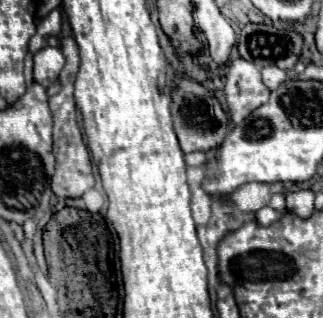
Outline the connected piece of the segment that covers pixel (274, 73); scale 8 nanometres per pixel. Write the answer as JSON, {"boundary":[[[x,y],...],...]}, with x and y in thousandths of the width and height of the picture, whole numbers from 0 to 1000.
{"boundary":[[[830,208],[830,214],[811,220],[811,252],[817,252],[817,264],[824,264],[830,283],[854,283],[867,264],[885,258],[885,245],[892,245],[885,226],[867,220],[867,214],[854,214],[854,208]]]}

